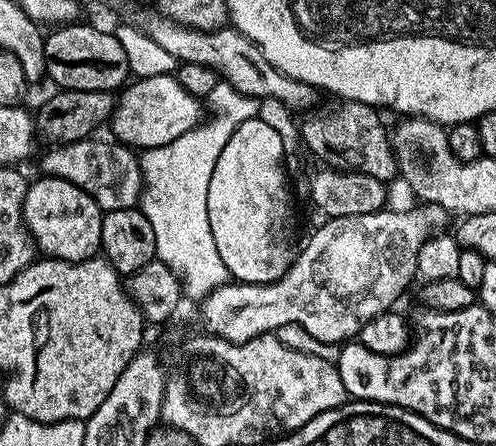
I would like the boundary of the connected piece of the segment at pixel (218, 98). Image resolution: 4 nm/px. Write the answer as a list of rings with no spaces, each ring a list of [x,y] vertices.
[[[217,82],[214,90],[206,97],[206,104],[212,107],[216,117],[213,120],[205,119],[194,130],[182,134],[182,138],[174,138],[161,148],[145,148],[139,153],[138,159],[142,178],[144,179],[144,191],[140,194],[139,209],[144,217],[154,226],[154,242],[156,243],[156,259],[161,260],[180,280],[183,295],[195,302],[203,301],[215,288],[229,283],[230,277],[226,270],[226,262],[218,254],[218,246],[214,246],[214,234],[210,234],[210,218],[206,210],[206,190],[210,190],[210,174],[214,174],[214,166],[218,163],[218,154],[226,142],[230,142],[230,134],[242,126],[251,116],[257,115],[258,101],[254,96],[247,96],[238,91],[234,86],[223,82]]]

